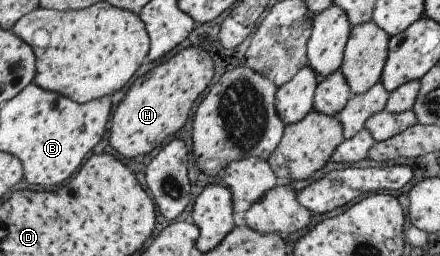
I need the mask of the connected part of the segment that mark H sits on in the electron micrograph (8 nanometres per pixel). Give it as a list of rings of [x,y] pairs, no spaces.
[[[187,47],[145,75],[137,77],[111,117],[111,147],[123,157],[131,159],[147,155],[163,145],[167,137],[177,133],[187,123],[193,103],[209,87],[213,75],[213,59],[209,53],[203,49]]]

